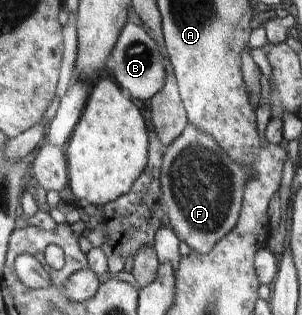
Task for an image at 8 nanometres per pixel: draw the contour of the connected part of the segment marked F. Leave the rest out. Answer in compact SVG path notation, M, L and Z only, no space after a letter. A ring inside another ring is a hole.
M192 124L164 151L159 179L161 205L171 220L169 227L191 250L210 253L236 227L245 185L256 170L227 155L213 137Z

